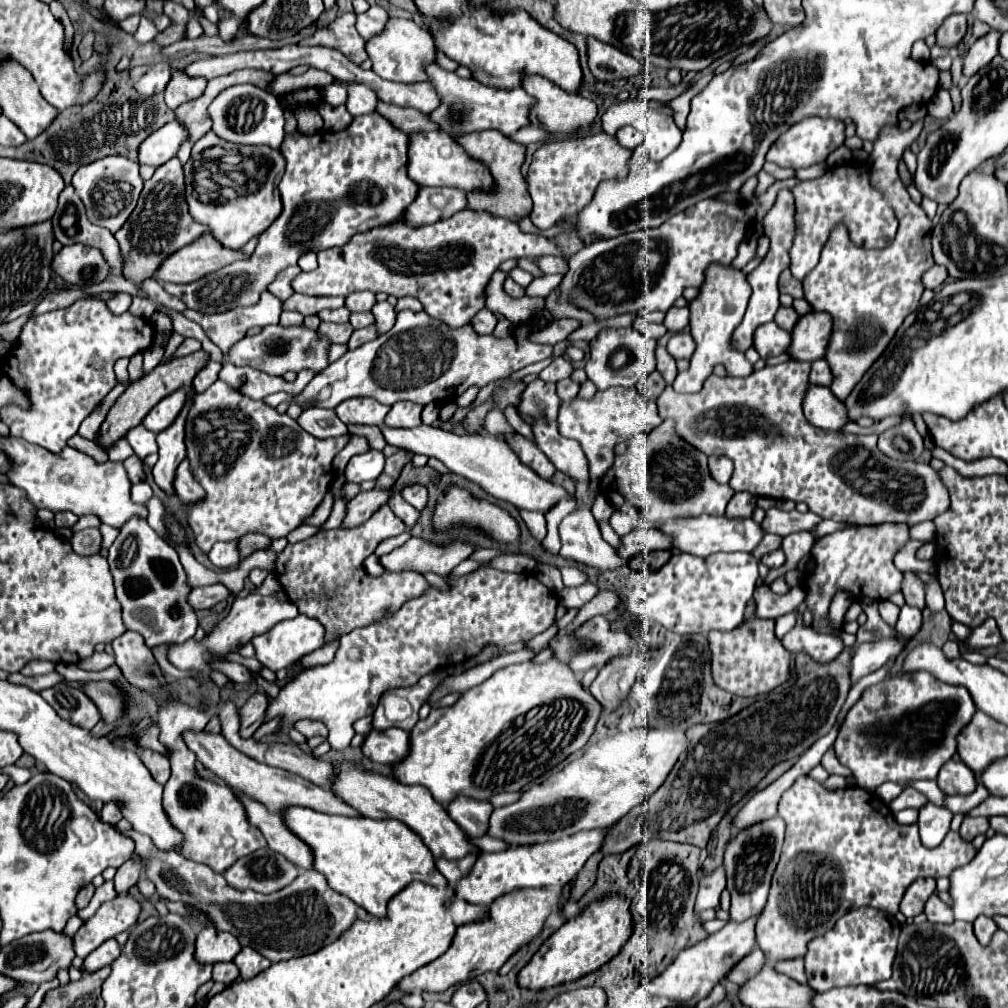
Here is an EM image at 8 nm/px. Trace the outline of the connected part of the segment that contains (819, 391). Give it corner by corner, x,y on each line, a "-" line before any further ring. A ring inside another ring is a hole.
809,385
803,401
805,417
827,431
839,431
847,423
845,405
833,397
833,393
827,387

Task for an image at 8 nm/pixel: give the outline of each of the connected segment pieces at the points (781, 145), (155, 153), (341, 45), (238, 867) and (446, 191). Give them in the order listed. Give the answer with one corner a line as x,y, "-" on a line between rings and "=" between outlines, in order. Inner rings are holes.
805,117
799,123
791,125
769,149
767,161
773,161
781,167
801,169
811,167
815,163
821,163
827,159
831,151
841,147
845,141
845,123
843,119
821,119
821,117
=
171,121
161,129
153,131
137,149
139,165
159,167
171,157
175,157
179,145
187,139
187,131
181,127
179,121
=
345,13
331,21
327,27
319,29
313,37
301,41
299,45
327,45
331,49
341,51
353,63
363,63
367,59
365,39
355,29
355,15
=
259,849
249,857
241,857
231,869
225,871
225,879
229,885
233,885
233,889
251,889
257,893
273,893
279,891
287,885
291,885
295,881
295,877
299,875
299,869
287,861
281,853
273,853
271,849
=
421,187
417,199
407,207
401,221
409,227
423,227
455,215
467,207
467,197
459,189

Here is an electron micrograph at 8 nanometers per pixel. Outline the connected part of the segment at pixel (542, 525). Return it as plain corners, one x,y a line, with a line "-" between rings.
519,510
521,519
527,523
527,529
531,531
531,535
541,541
547,535
547,521
543,513
531,513
527,510

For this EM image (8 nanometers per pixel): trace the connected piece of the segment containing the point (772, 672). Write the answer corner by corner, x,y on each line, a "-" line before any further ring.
753,603
747,607
745,621
729,633
709,633
711,643
711,667
715,683
735,695
755,697
773,691
789,675
789,651
773,633
773,619
757,619
753,615

